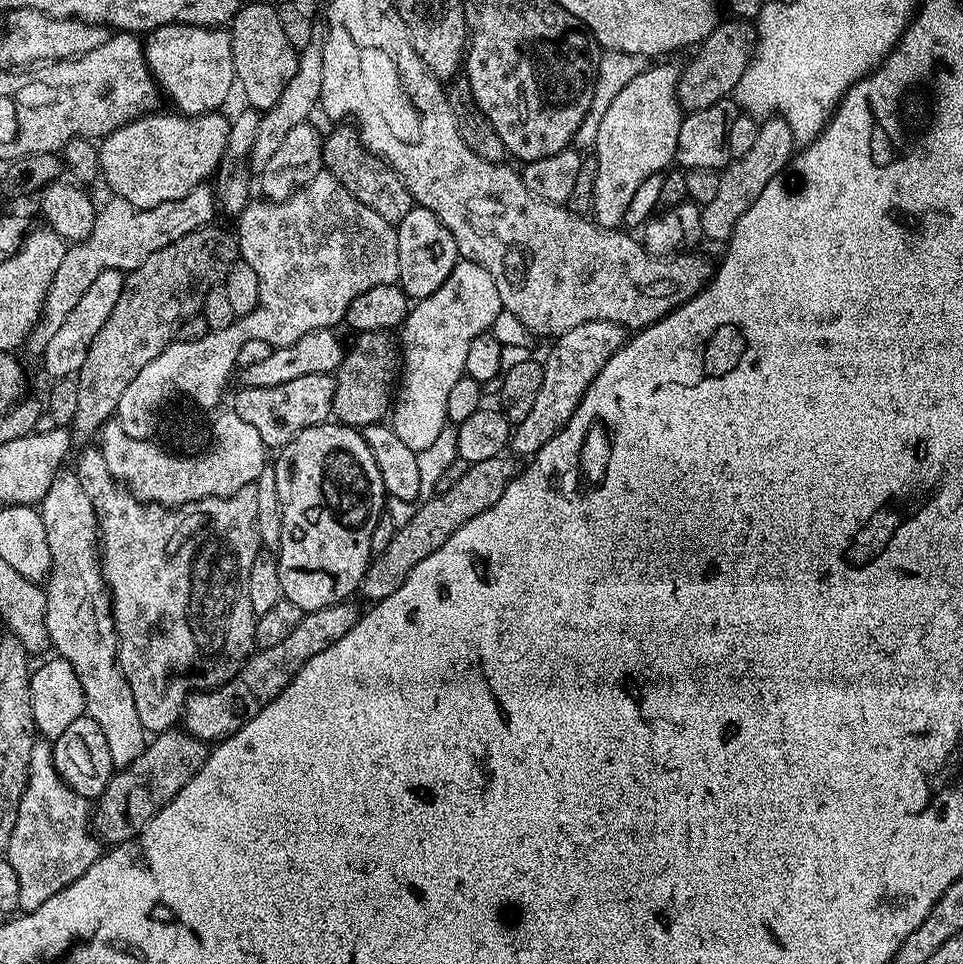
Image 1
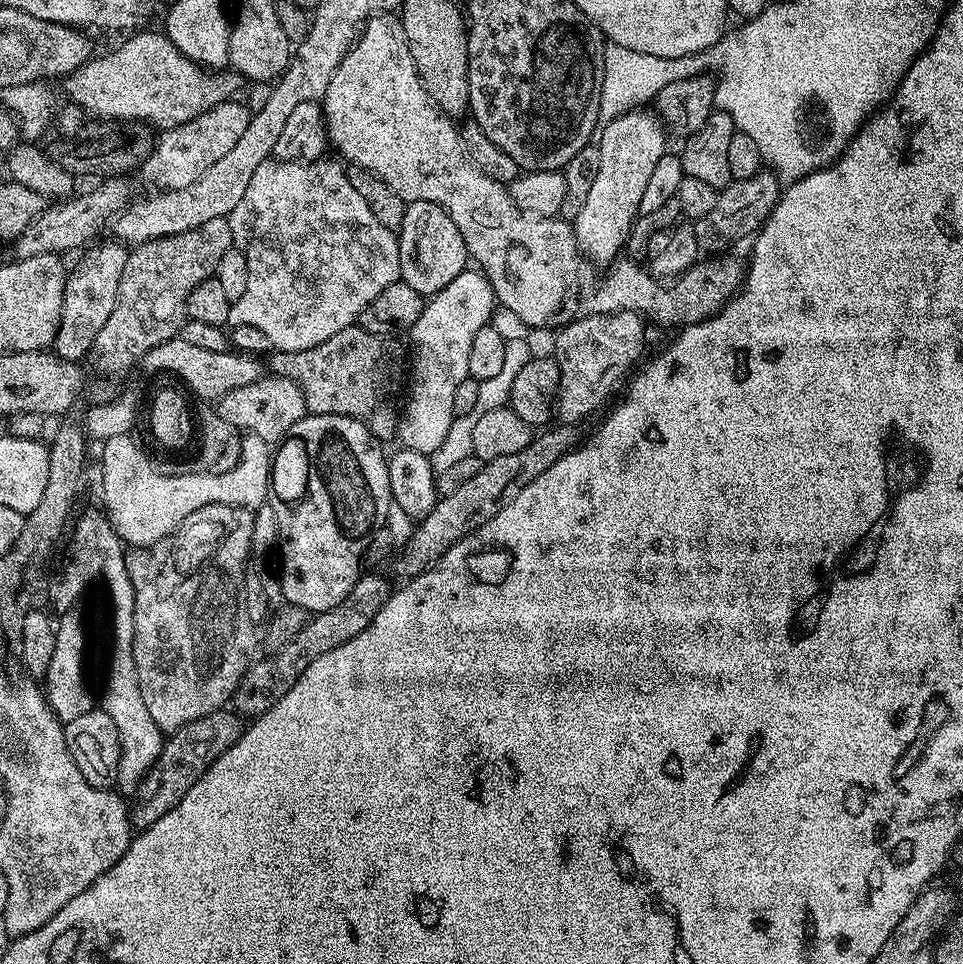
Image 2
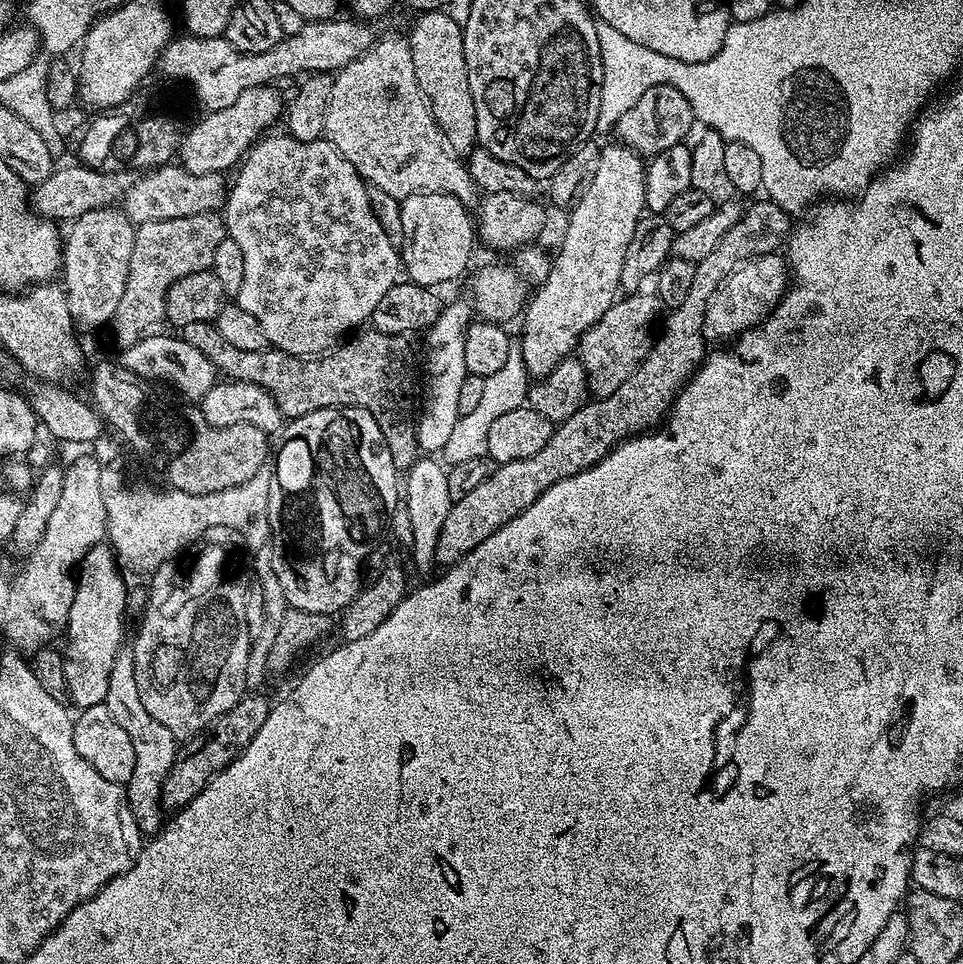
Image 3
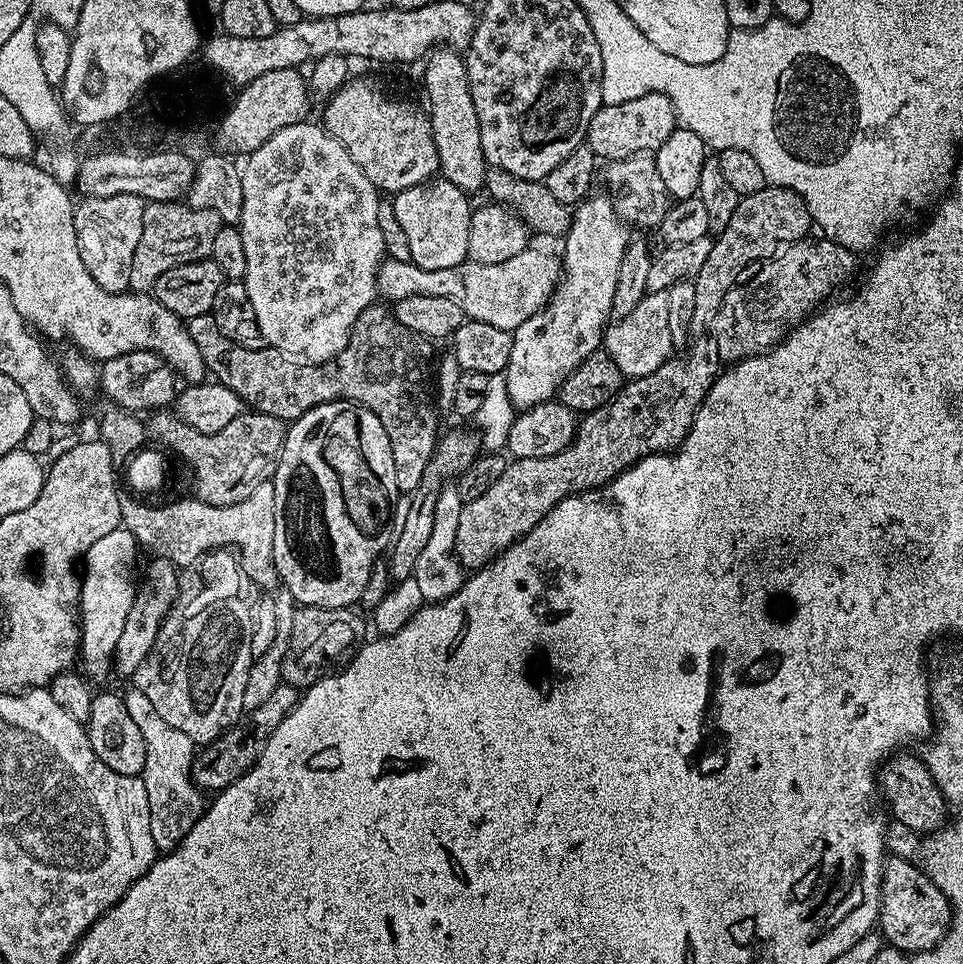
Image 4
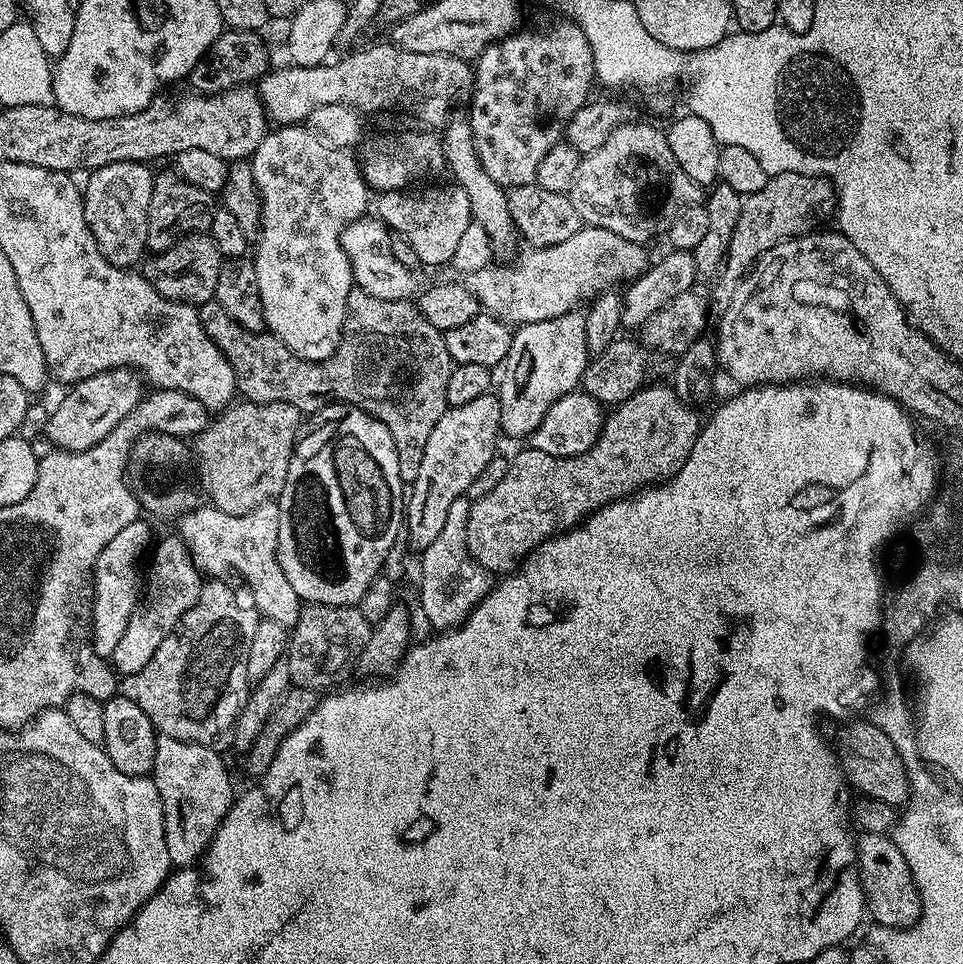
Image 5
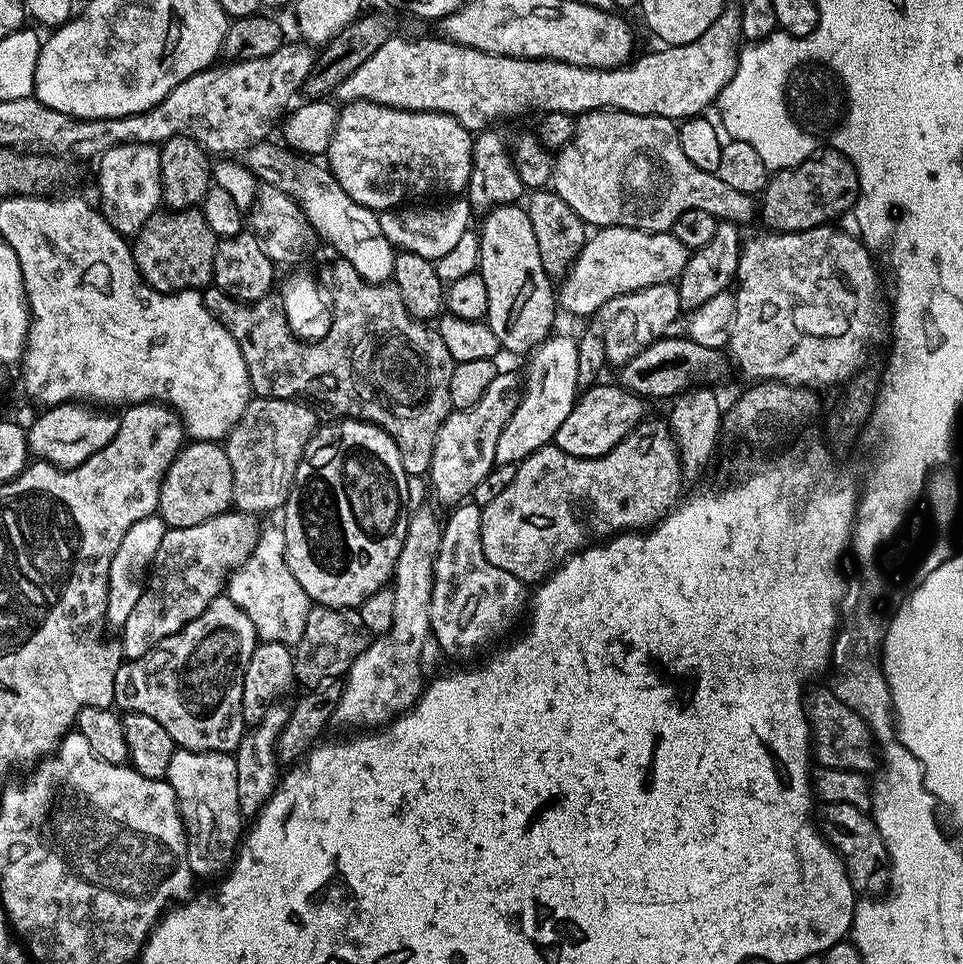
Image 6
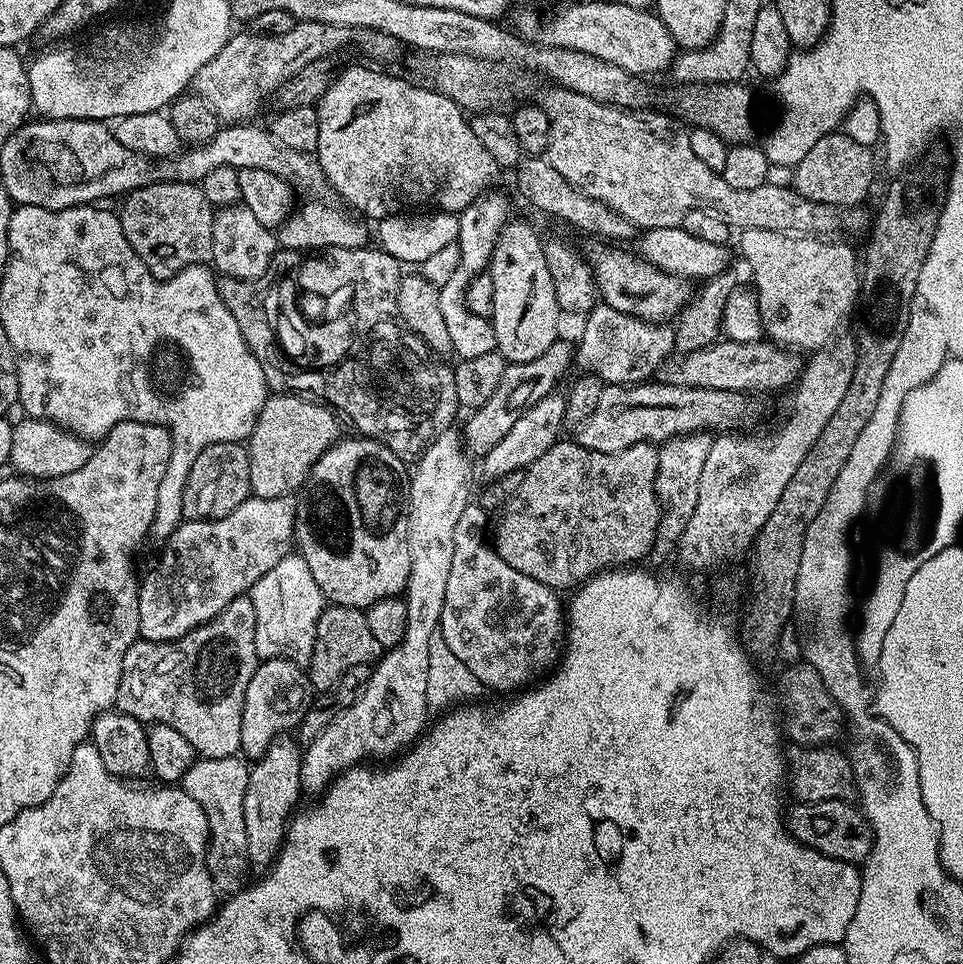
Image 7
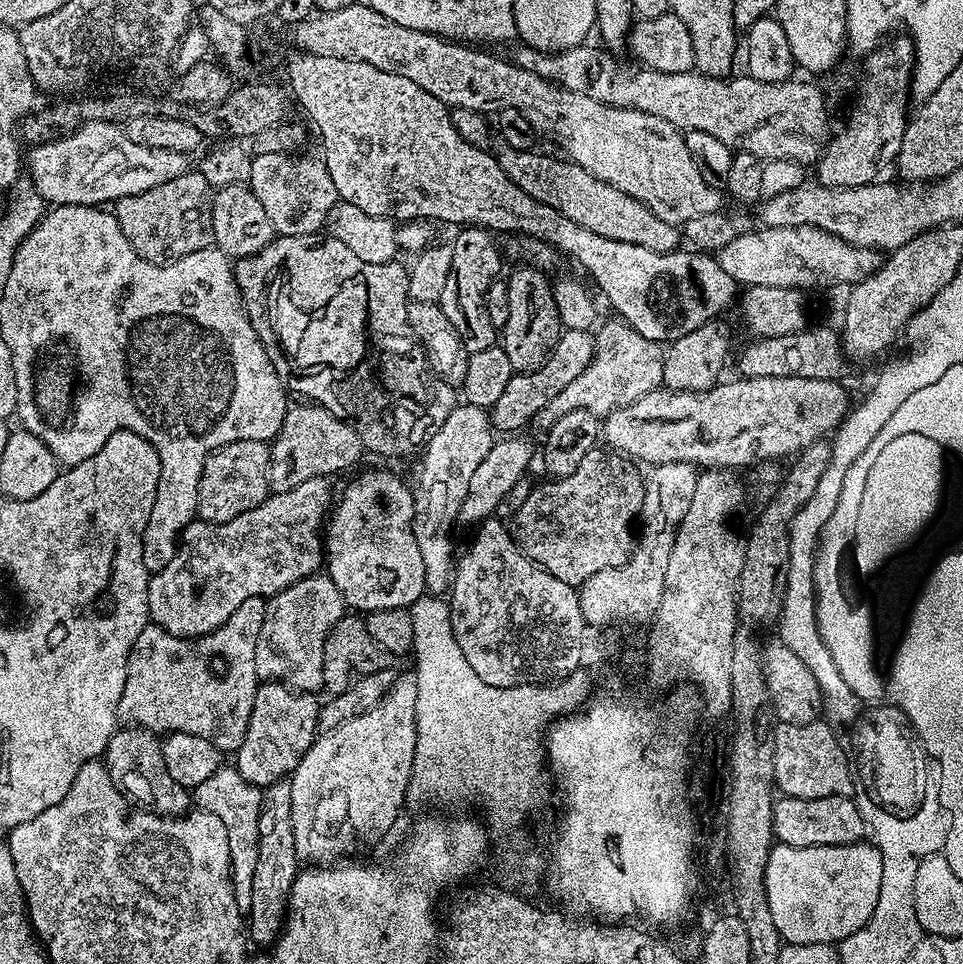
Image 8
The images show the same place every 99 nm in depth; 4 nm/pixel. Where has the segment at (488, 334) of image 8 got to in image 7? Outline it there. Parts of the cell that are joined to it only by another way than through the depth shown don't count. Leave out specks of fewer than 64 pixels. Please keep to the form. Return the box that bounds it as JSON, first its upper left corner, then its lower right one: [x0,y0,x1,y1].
[439,191,510,360]

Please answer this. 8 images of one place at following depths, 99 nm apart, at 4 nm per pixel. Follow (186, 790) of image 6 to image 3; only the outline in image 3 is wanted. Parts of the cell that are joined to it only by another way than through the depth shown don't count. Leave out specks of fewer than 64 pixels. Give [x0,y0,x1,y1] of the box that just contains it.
[103,654,178,838]

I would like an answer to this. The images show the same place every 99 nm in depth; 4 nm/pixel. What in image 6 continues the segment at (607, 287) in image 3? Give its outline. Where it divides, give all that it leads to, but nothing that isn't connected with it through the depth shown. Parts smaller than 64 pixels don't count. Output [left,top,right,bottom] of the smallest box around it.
[497,334,581,465]

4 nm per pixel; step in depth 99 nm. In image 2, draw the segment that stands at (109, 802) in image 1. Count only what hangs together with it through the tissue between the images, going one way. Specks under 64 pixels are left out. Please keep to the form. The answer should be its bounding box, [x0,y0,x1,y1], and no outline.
[130,710,245,829]

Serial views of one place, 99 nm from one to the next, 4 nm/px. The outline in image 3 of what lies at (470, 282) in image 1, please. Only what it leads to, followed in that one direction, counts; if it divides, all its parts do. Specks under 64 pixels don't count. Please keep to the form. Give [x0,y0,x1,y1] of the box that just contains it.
[416,300,474,454]

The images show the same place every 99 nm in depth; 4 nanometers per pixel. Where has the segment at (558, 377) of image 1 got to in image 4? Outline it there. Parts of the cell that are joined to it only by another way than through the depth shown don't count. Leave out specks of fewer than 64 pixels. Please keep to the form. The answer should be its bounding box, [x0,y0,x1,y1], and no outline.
[602,292,674,378]

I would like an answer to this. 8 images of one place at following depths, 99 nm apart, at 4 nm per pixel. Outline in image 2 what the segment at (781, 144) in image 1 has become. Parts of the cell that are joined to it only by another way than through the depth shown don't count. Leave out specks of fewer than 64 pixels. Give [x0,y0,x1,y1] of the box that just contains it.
[694,170,781,254]

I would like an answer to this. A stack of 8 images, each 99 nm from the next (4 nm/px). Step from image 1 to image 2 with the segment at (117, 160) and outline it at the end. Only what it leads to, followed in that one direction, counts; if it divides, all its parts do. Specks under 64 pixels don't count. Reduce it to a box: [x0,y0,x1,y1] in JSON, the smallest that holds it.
[138,98,250,190]

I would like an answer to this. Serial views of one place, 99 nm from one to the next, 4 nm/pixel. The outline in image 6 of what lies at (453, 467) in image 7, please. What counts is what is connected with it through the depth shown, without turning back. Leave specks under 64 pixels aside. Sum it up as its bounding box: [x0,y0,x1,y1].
[335,508,444,730]

